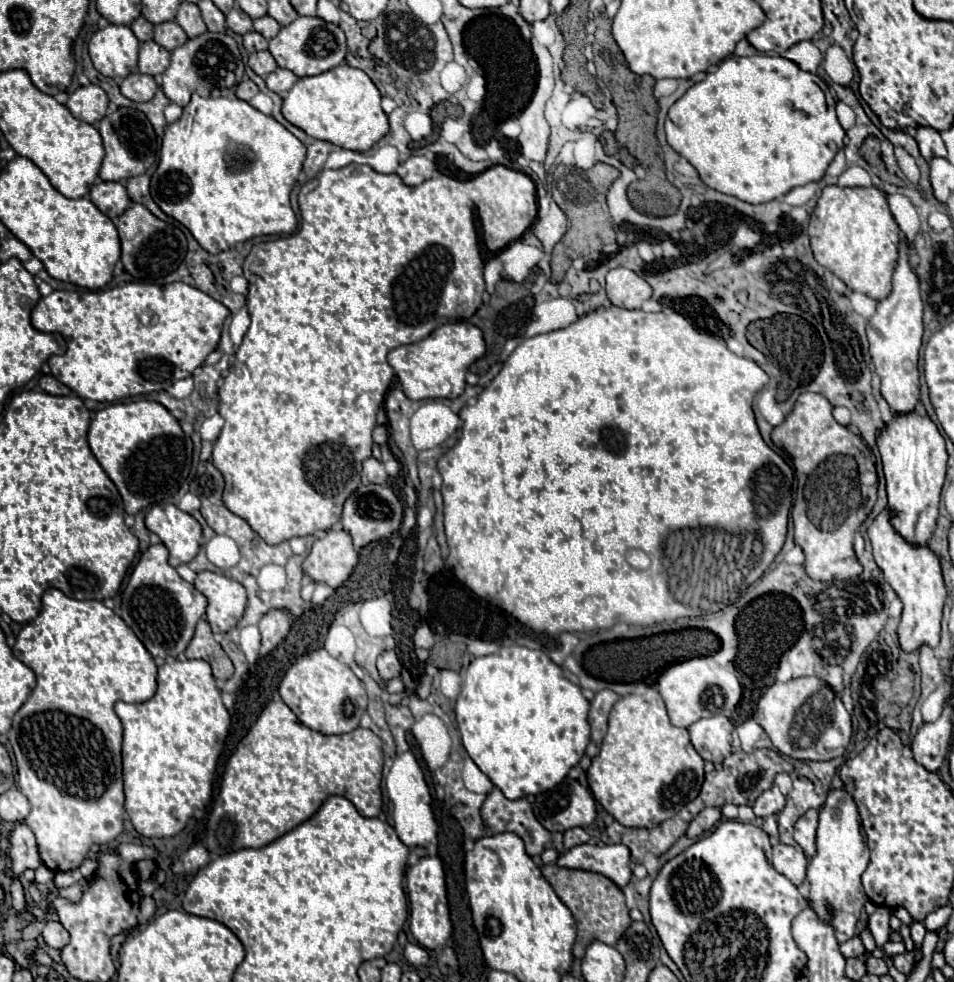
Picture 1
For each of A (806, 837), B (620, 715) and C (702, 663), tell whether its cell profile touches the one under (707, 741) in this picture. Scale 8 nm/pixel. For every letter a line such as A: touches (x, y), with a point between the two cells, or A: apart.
A: apart
B: touches (694, 747)
C: touches (696, 721)

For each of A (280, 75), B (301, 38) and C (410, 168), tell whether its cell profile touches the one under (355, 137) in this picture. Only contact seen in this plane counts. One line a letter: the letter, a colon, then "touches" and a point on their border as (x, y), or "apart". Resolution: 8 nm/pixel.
A: touches (291, 87)
B: touches (319, 73)
C: apart

